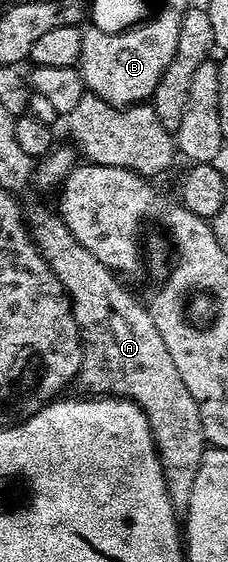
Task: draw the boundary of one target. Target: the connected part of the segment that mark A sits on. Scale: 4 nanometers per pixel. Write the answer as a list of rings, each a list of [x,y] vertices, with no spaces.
[[[25,203],[23,207],[25,226],[29,228],[29,237],[33,240],[47,265],[55,273],[55,277],[65,288],[70,307],[73,308],[73,319],[81,337],[81,374],[79,383],[86,387],[86,392],[97,397],[120,397],[129,399],[141,406],[153,435],[153,446],[161,459],[161,472],[165,474],[165,485],[169,490],[169,498],[174,508],[185,509],[189,505],[189,494],[195,481],[195,473],[199,473],[199,465],[203,453],[207,449],[207,440],[203,433],[203,425],[199,417],[199,406],[190,390],[183,383],[155,321],[149,315],[148,306],[139,303],[118,281],[118,276],[91,253],[91,249],[83,249],[79,241],[67,229],[60,214],[48,211],[41,203]]]

